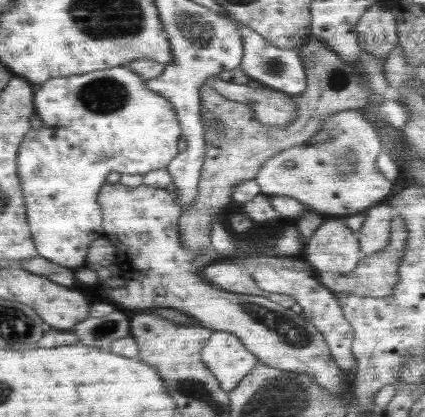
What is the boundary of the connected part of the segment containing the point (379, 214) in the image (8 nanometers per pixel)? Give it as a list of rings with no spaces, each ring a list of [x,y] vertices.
[[[386,200],[366,211],[365,221],[357,232],[359,249],[364,257],[375,255],[377,251],[387,247],[391,239],[391,219],[394,214]]]

